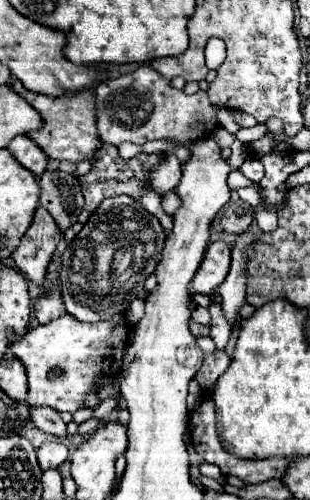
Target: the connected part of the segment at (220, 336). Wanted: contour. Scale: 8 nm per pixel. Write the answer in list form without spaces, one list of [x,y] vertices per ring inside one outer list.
[[[210,305],[210,315],[212,315],[212,323],[210,323],[210,337],[216,343],[216,353],[222,351],[230,339],[230,323],[226,323],[222,319],[222,309],[220,305]]]

